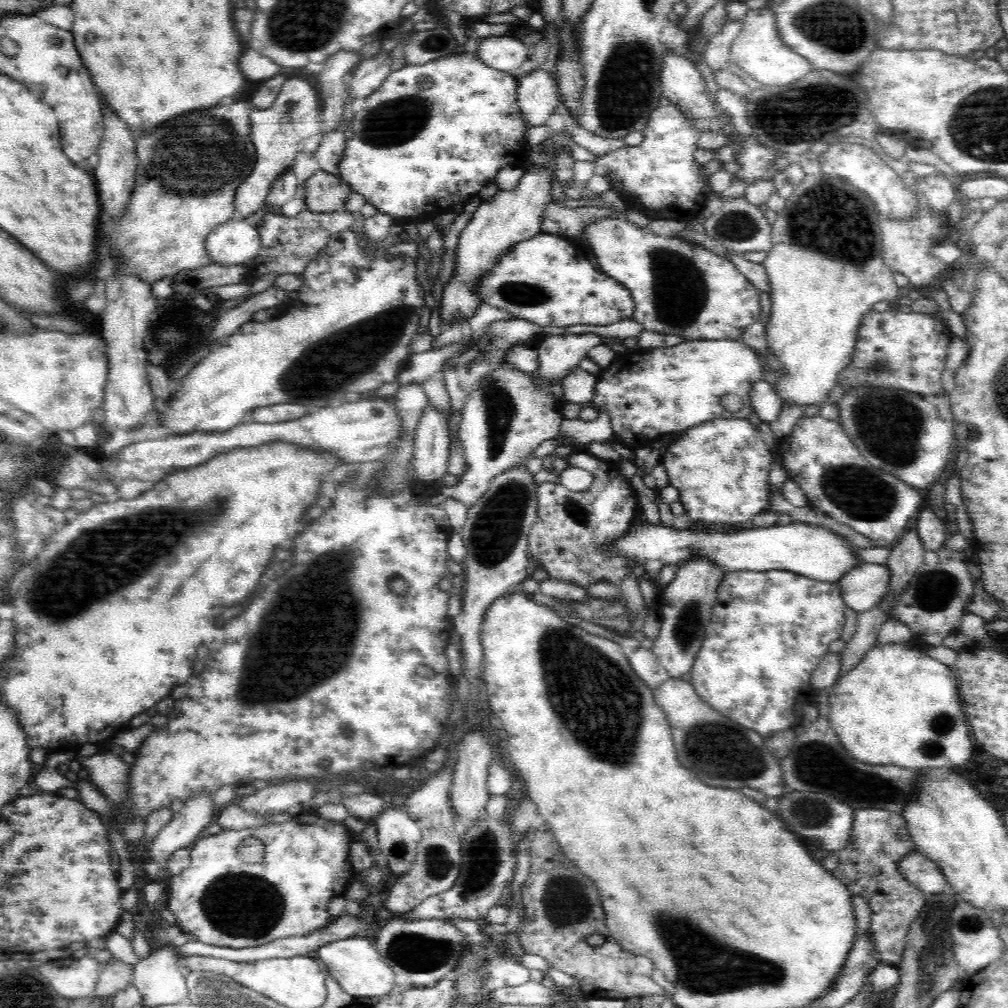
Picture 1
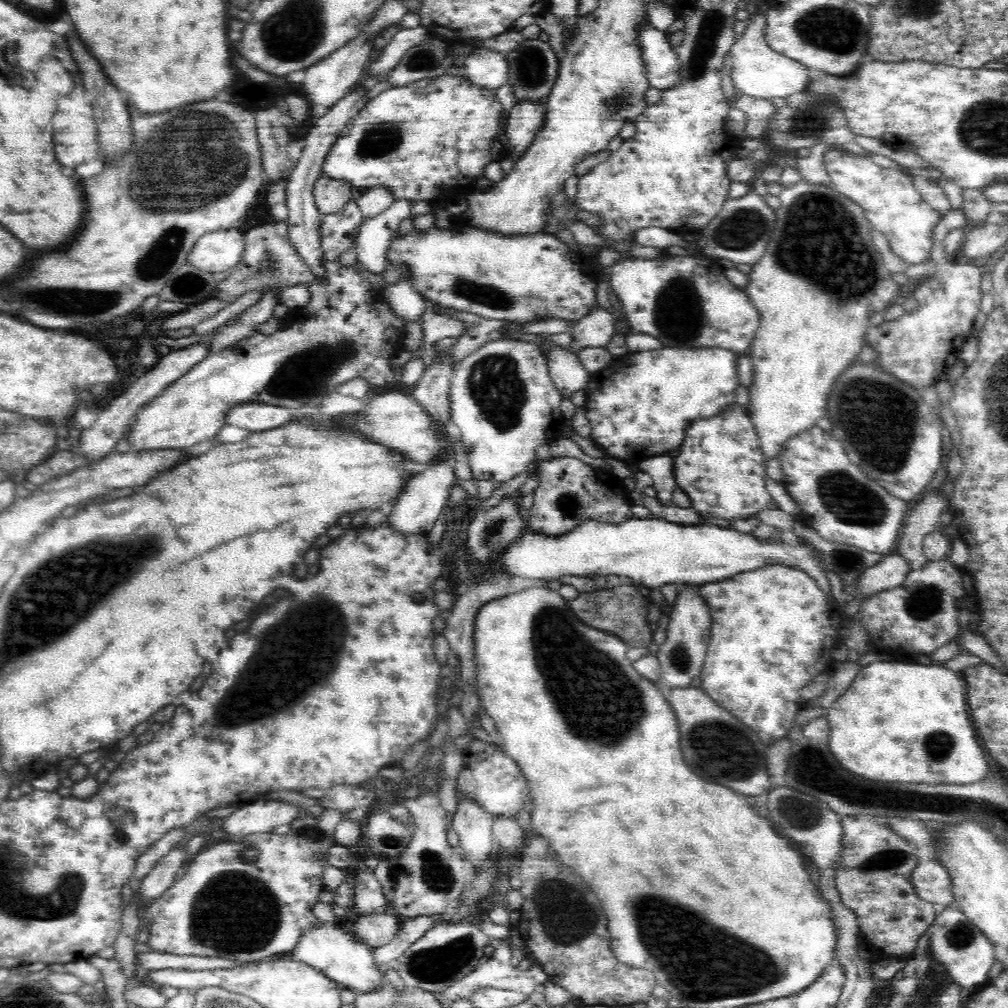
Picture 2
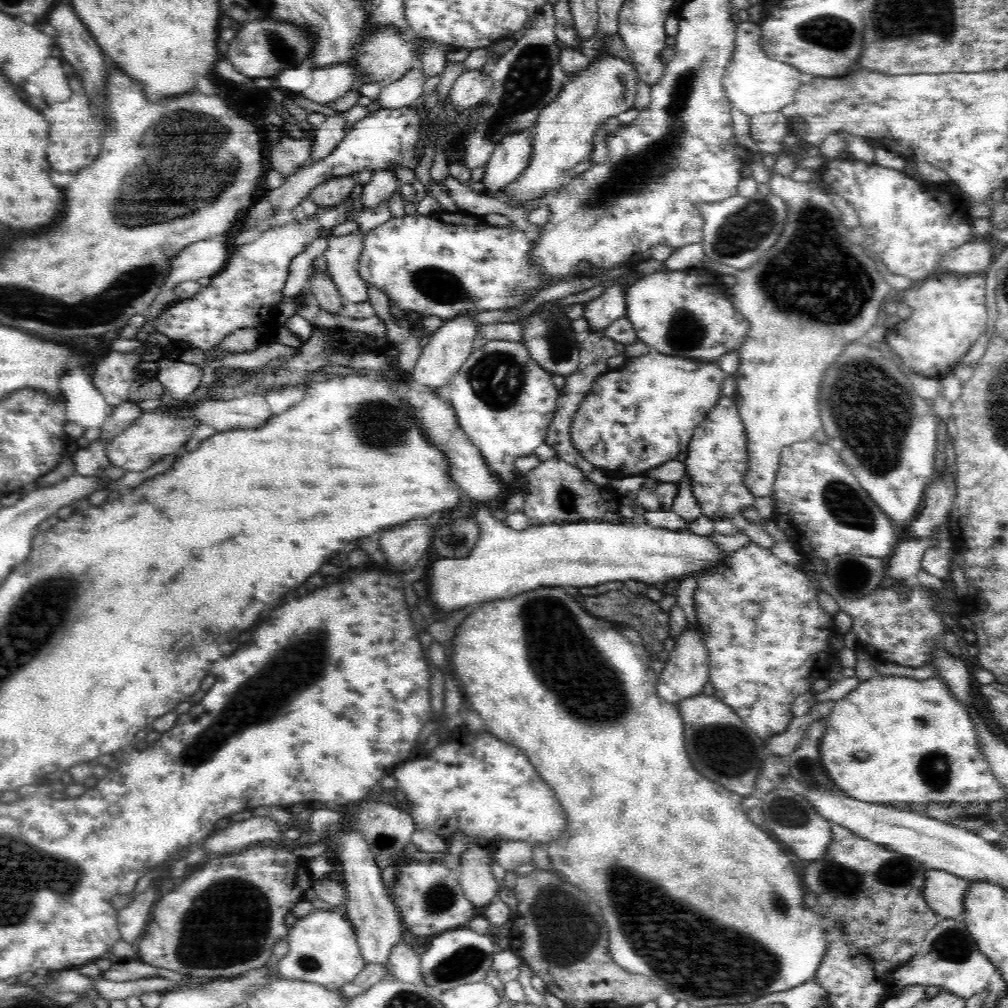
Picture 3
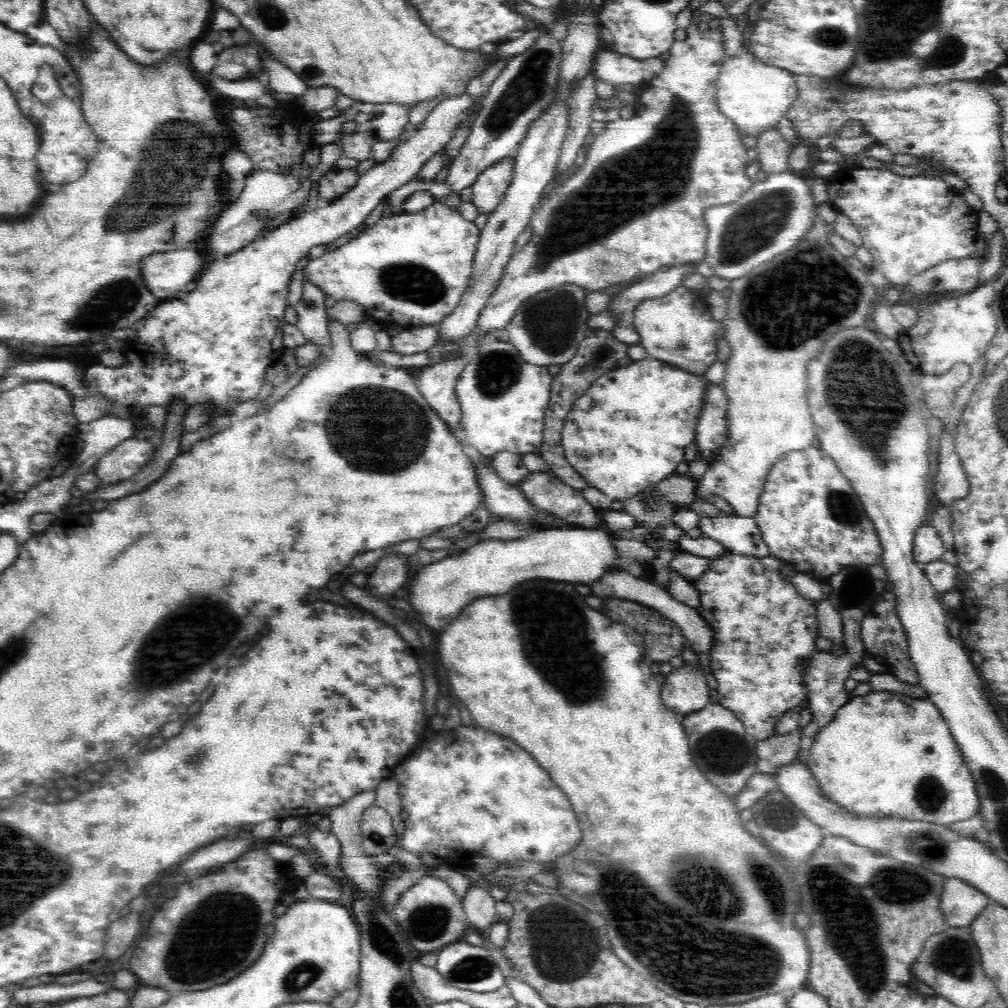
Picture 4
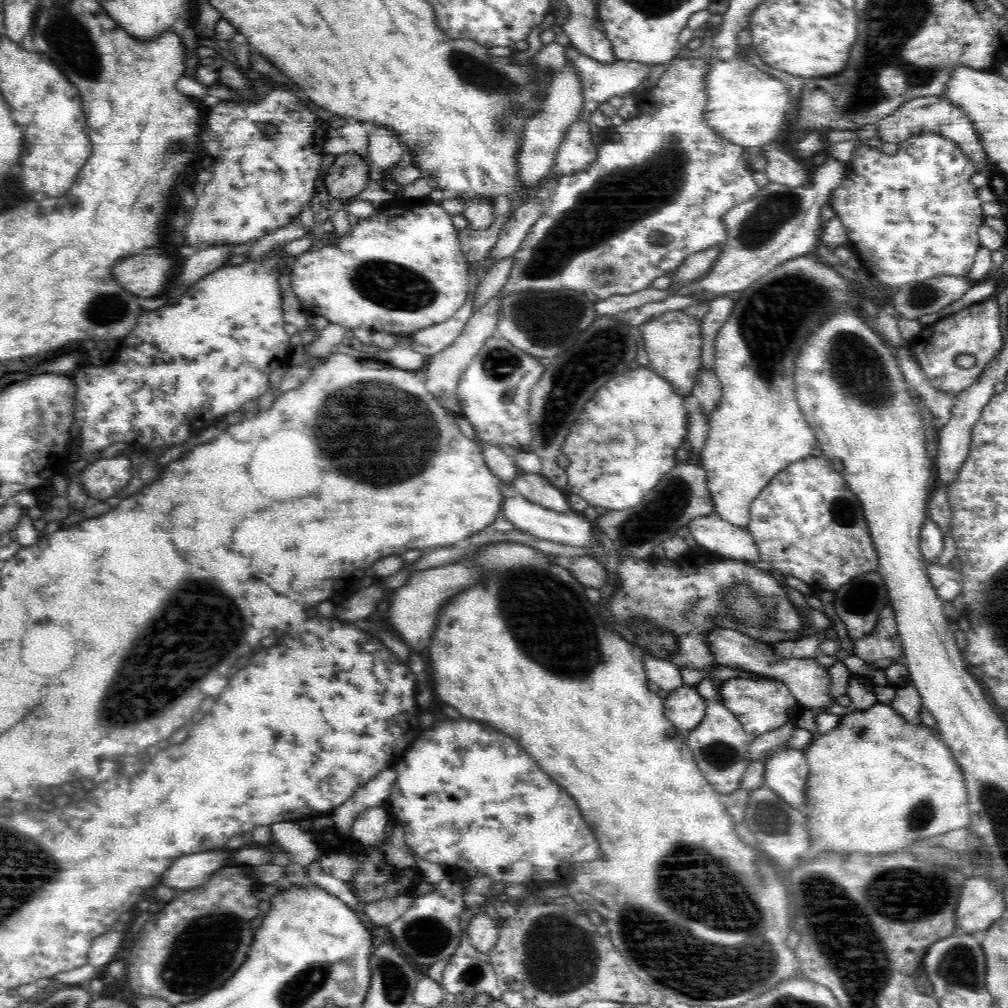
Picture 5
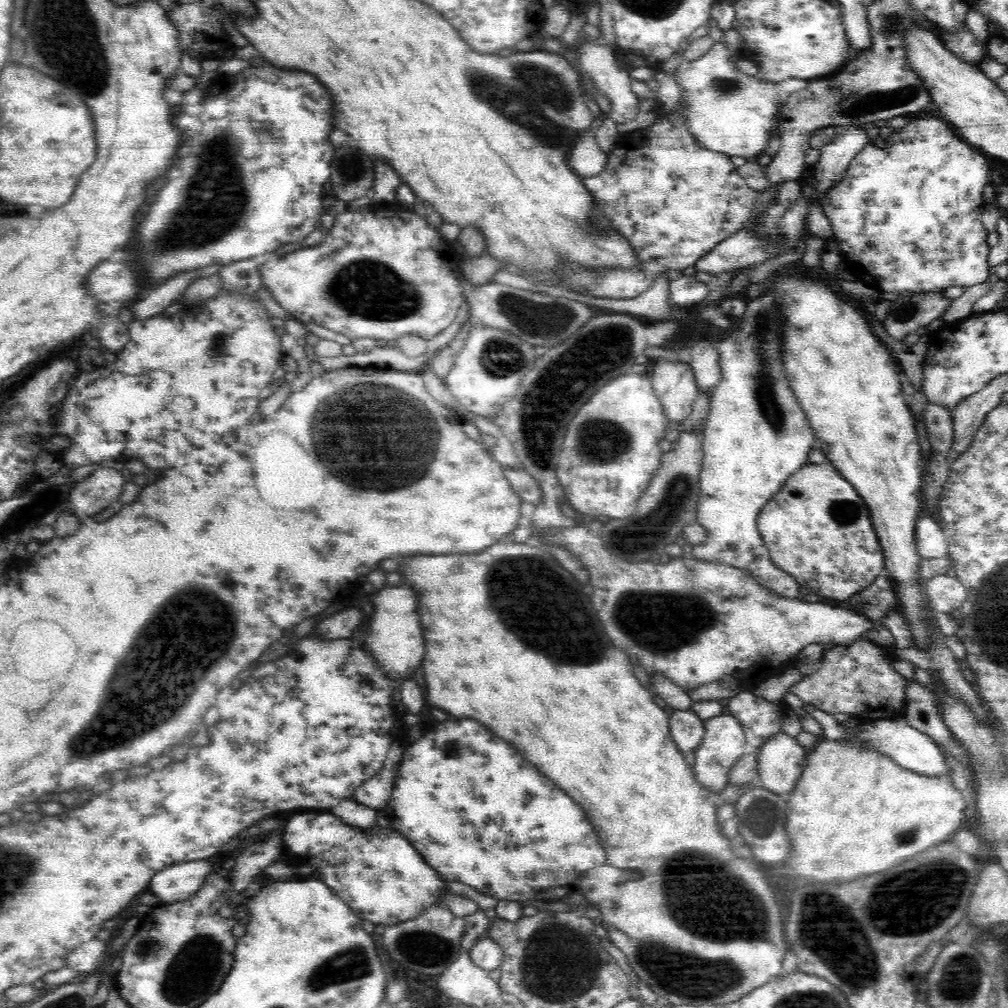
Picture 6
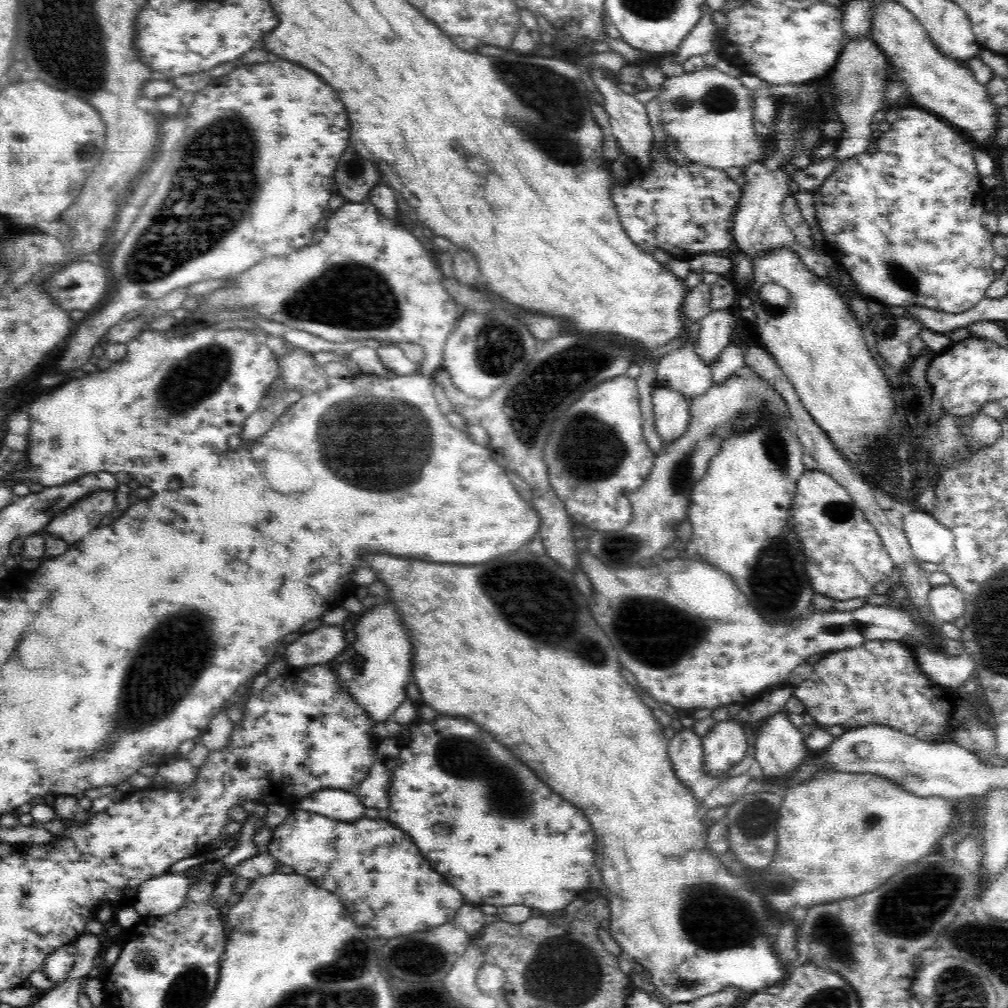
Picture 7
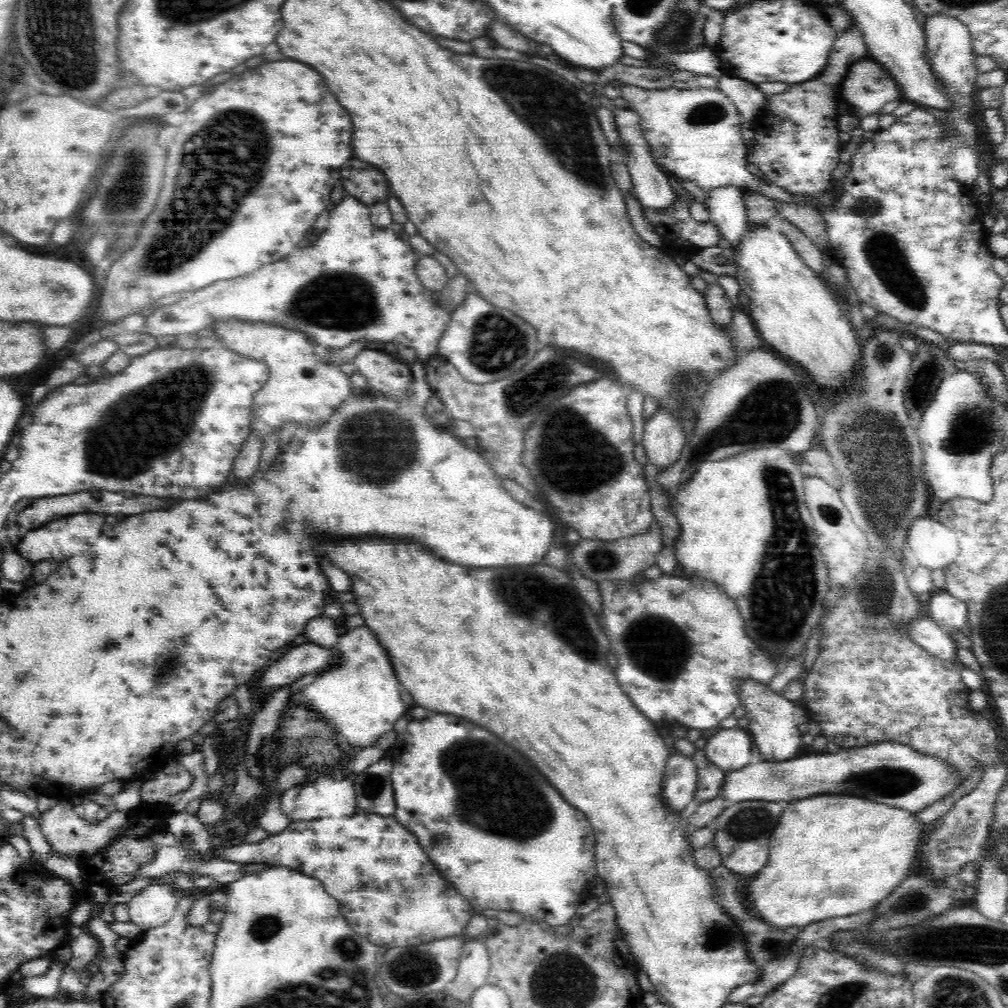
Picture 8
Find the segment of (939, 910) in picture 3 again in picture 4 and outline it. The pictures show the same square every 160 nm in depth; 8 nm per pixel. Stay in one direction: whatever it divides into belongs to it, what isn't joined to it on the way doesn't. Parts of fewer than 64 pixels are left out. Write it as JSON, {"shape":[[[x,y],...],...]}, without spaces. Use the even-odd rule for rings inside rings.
{"shape":[[[948,878],[940,909],[949,927],[970,926],[978,914],[991,902],[989,896],[959,878]]]}

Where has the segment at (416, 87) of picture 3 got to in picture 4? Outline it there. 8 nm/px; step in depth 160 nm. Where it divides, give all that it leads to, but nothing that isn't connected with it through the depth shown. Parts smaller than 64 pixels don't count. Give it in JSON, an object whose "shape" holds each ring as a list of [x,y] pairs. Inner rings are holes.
{"shape":[[[375,104],[372,108],[372,133],[376,142],[391,143],[396,139],[400,139],[400,135],[409,124],[409,106],[401,104]]]}

